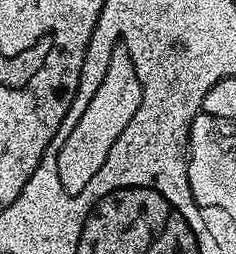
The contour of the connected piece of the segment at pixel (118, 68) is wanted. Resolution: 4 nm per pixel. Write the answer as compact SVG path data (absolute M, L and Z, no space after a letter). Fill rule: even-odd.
M118 47L112 53L110 67L106 67L106 75L102 75L102 83L98 83L98 91L94 91L94 99L90 99L86 111L82 111L78 123L58 151L58 180L66 195L78 195L78 191L86 187L86 183L94 179L94 175L98 175L98 167L106 163L110 147L114 147L118 135L122 135L130 119L138 115L141 103L142 83L138 83L138 71L134 71L134 63L128 52Z

